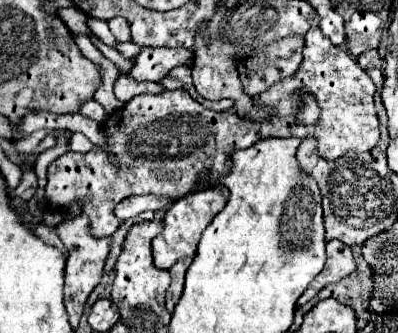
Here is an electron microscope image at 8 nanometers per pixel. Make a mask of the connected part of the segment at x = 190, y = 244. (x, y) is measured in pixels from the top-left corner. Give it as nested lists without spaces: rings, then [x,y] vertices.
[[[215,185],[215,187],[207,187],[207,189],[197,189],[197,191],[189,193],[187,197],[173,201],[171,207],[165,211],[163,231],[153,239],[153,261],[155,261],[155,265],[159,269],[169,269],[181,257],[195,255],[201,233],[213,221],[213,217],[225,207],[227,199],[229,199],[229,191],[225,189],[225,185]]]

